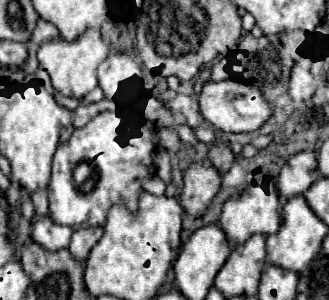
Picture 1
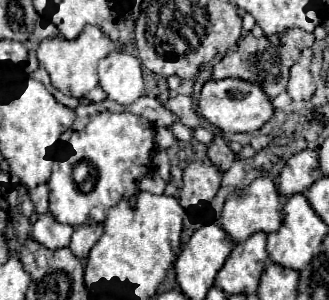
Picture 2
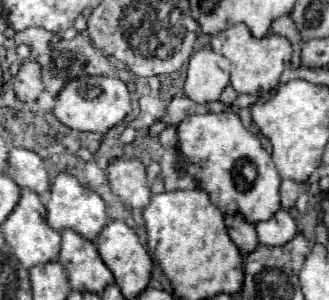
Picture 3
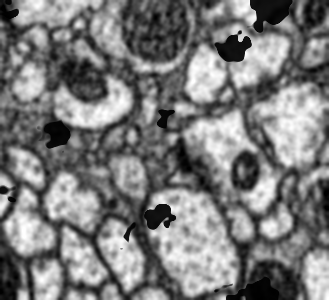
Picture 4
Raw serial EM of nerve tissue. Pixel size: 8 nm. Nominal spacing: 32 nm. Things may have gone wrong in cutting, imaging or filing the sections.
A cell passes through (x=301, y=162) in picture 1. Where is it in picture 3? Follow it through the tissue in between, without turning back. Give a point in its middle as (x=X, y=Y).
(x=24, y=168)

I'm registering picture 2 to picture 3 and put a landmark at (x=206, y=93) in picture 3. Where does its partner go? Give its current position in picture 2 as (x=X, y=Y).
(x=122, y=93)

